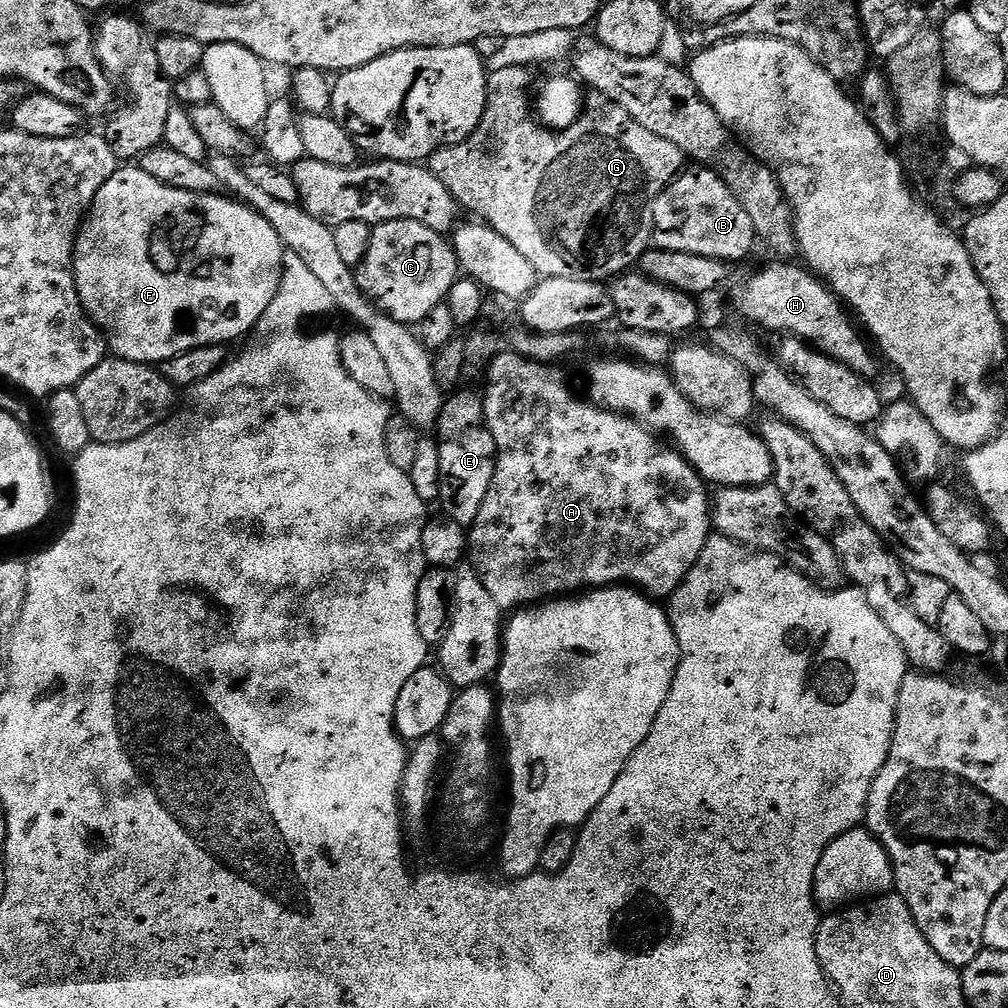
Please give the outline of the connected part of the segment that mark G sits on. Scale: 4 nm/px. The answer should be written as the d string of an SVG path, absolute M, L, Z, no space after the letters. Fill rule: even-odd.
M506 66L506 70L492 72L488 78L488 108L484 111L484 122L476 128L476 132L469 140L462 144L453 144L447 148L440 148L433 156L429 156L426 167L442 182L450 194L455 198L461 209L473 212L473 217L479 218L506 242L510 242L515 248L526 252L526 258L536 268L541 277L547 278L582 278L583 280L599 280L601 282L611 281L621 274L627 273L639 261L645 252L649 251L655 237L654 206L657 198L669 187L678 175L683 173L687 163L687 156L680 147L674 146L664 138L658 137L653 131L646 130L636 120L630 118L625 108L620 108L611 103L608 110L600 112L587 109L570 127L561 130L545 128L543 124L528 117L530 112L530 96L528 100L527 88L532 84L533 69L522 66ZM552 248L560 248L560 260L552 260Z

